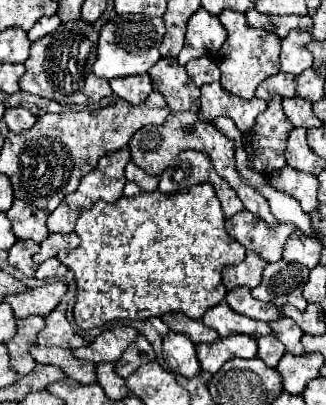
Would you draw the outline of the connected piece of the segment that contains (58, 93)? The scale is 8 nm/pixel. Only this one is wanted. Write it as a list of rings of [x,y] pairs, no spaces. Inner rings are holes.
[[[79,20],[75,24],[61,24],[55,32],[35,40],[31,44],[31,54],[25,62],[27,72],[19,82],[21,90],[55,100],[63,106],[87,106],[111,96],[113,92],[109,88],[109,82],[93,74],[93,64],[97,60],[97,38],[99,32],[91,24]]]

